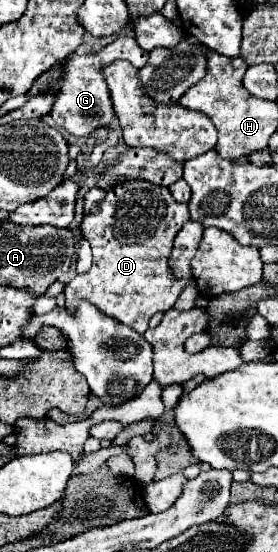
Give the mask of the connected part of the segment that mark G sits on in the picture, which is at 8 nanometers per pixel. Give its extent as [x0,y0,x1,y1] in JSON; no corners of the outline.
[51,35,149,137]

